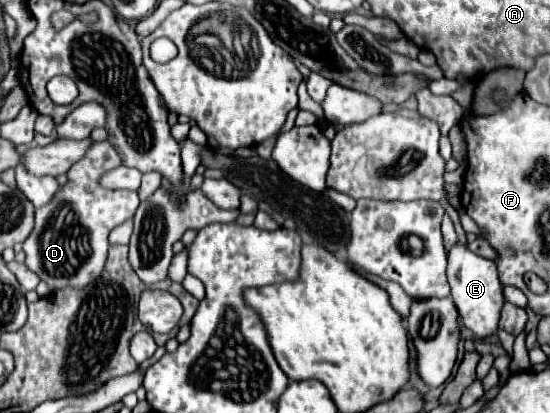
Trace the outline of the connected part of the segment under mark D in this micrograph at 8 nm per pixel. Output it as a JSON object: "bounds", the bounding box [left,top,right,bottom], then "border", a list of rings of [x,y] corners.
{"bounds":[23,143,139,291],"border":[[[93,143],[85,157],[67,173],[71,183],[61,187],[59,195],[55,195],[47,207],[35,211],[35,229],[23,243],[27,255],[25,263],[49,285],[51,291],[59,291],[59,287],[83,287],[83,283],[97,279],[107,259],[109,231],[135,215],[139,207],[137,191],[111,191],[99,187],[99,175],[119,165],[121,159],[111,143]]]}

